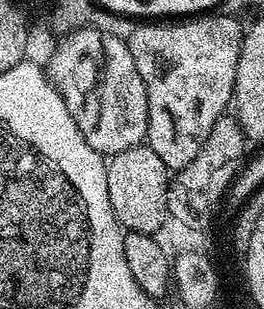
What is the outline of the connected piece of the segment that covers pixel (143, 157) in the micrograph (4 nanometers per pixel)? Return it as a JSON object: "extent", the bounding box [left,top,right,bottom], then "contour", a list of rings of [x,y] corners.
{"extent":[105,145,169,235],"contour":[[[146,145],[121,149],[121,153],[110,156],[106,160],[107,176],[105,185],[109,189],[109,205],[115,214],[115,220],[119,223],[124,232],[136,231],[146,235],[155,235],[163,227],[163,222],[168,222],[167,214],[167,185],[169,182],[169,172],[165,161],[153,153],[153,149]]]}

